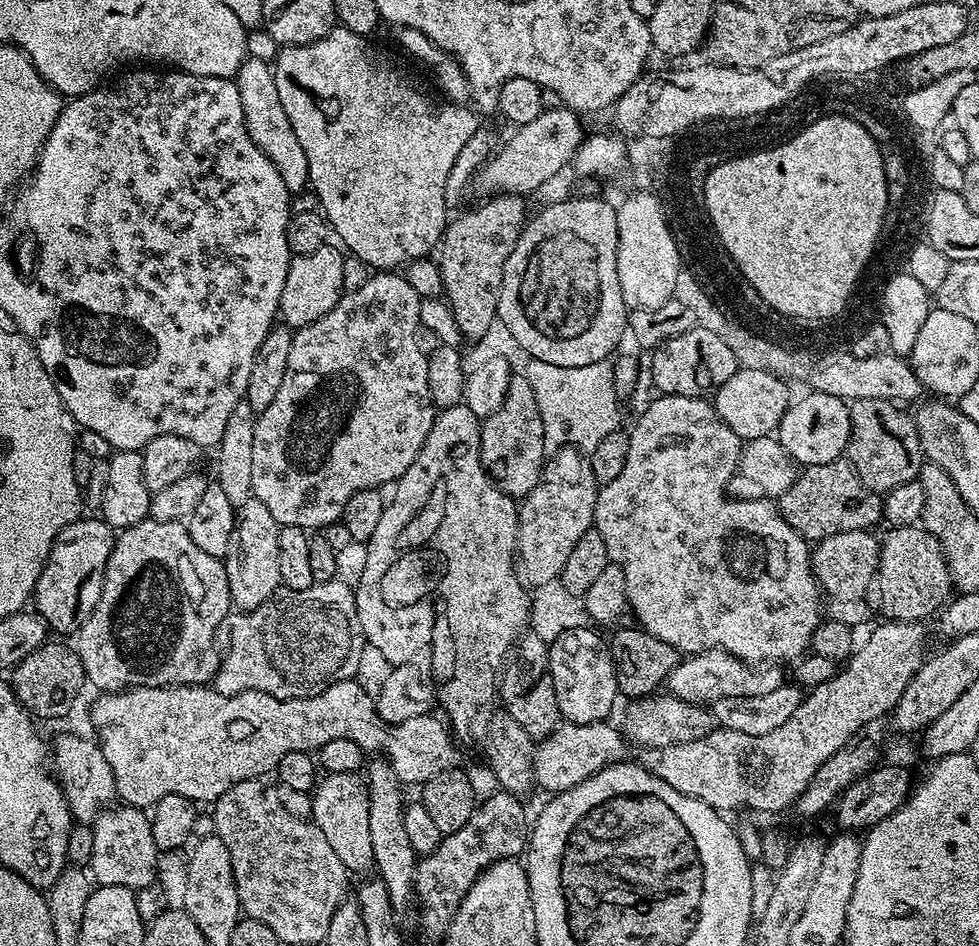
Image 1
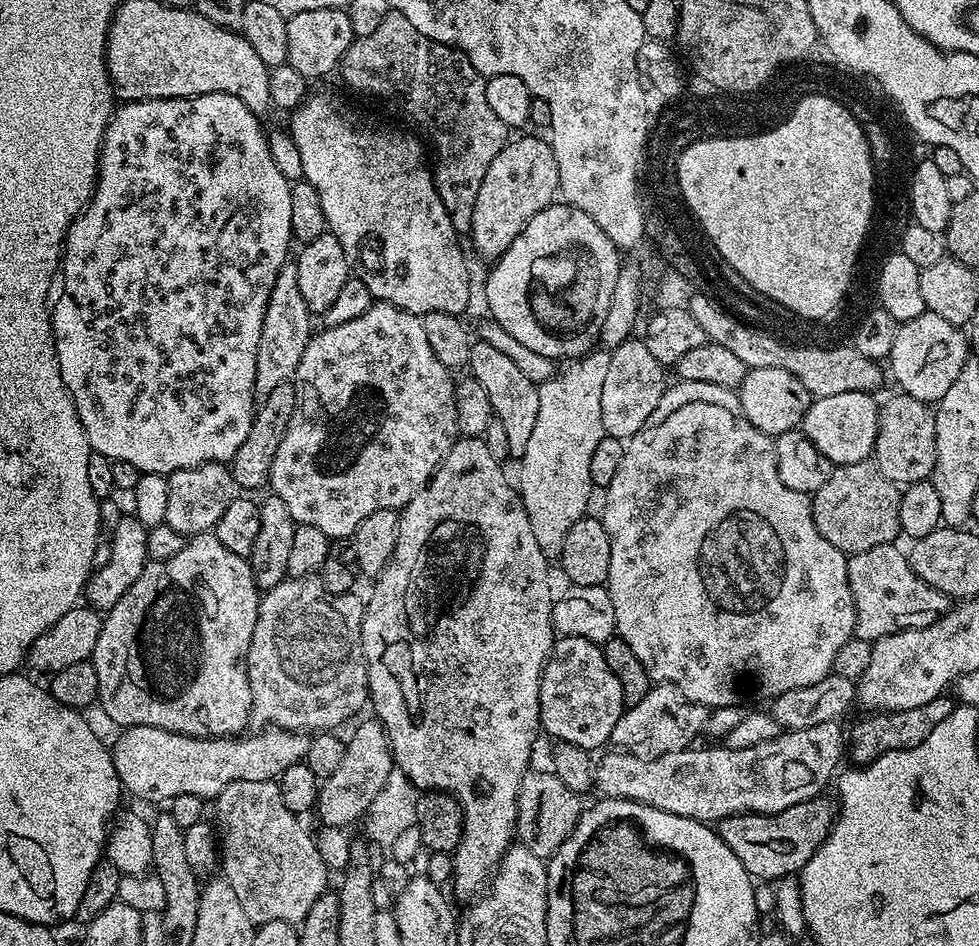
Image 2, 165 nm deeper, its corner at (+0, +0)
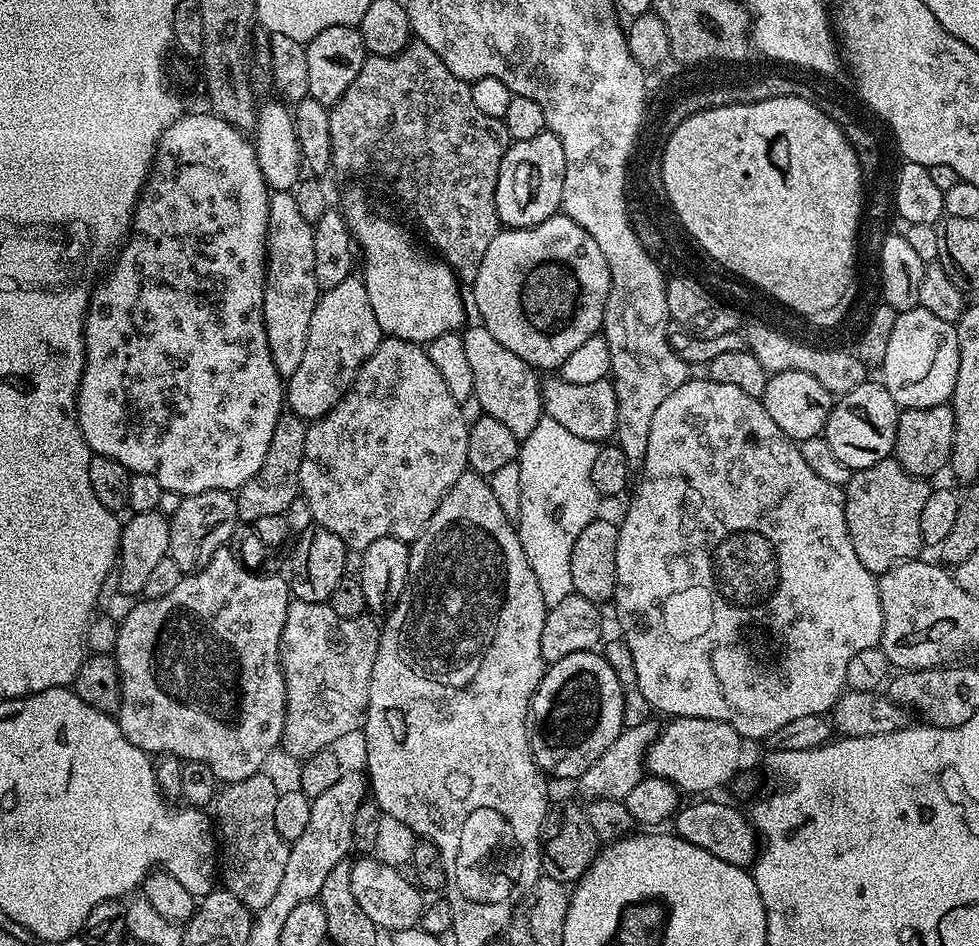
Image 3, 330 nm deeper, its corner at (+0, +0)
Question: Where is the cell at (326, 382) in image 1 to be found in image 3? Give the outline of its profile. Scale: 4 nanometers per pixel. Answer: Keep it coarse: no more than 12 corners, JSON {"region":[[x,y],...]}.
{"region":[[381,339],[308,424],[300,495],[348,549],[424,531],[461,401]]}

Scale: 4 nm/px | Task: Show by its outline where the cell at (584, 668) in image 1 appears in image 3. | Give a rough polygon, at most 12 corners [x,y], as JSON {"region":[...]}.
{"region":[[599,651],[547,665],[532,695],[541,772],[575,781],[620,737]]}

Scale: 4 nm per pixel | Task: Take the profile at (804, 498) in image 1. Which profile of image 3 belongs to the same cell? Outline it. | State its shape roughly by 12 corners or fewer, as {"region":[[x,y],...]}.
{"region":[[894,458],[853,471],[844,517],[874,574],[921,555],[934,490]]}

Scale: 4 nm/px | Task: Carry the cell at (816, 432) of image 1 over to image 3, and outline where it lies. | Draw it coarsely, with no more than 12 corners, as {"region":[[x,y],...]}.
{"region":[[883,383],[833,403],[824,441],[850,469],[889,459],[901,409]]}

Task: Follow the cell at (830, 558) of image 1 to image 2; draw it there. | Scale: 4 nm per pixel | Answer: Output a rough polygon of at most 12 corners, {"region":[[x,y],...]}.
{"region":[[895,543],[848,556],[855,639],[938,622],[950,598]]}

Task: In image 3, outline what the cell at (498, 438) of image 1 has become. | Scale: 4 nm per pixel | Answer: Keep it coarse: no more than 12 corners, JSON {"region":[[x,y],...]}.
{"region":[[479,322],[463,329],[474,400],[523,442],[540,424],[537,369]]}

